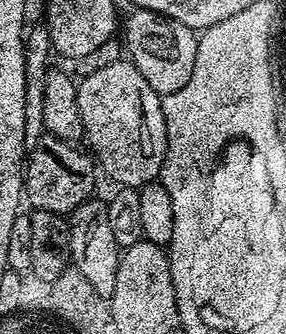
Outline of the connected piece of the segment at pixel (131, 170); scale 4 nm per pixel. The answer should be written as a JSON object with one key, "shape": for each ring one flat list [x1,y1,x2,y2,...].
{"shape":[[122,61,106,66,95,73,84,75,78,80,77,105,81,109,81,121,86,142,91,142,90,150,98,166,107,170,111,179,124,188,140,188,146,183,158,180,159,170,167,155,167,122,163,116,163,100,141,75,131,61]]}

